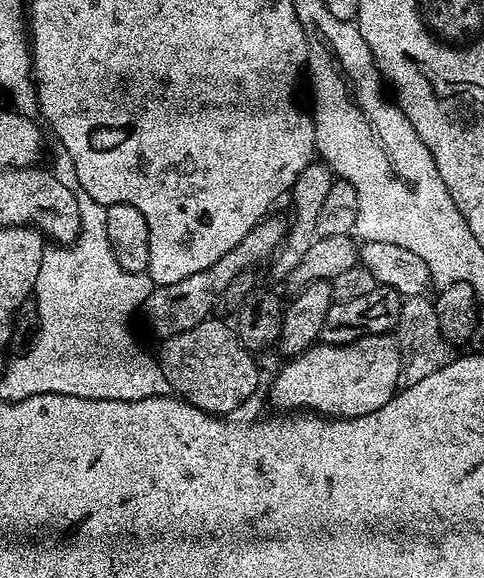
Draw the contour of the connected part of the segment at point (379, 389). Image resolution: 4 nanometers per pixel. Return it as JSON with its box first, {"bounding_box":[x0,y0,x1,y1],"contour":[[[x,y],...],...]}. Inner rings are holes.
{"bounding_box":[270,334,400,420],"contour":[[[394,334],[384,336],[365,336],[351,344],[323,344],[314,345],[301,356],[293,357],[278,372],[274,385],[270,388],[270,400],[278,410],[309,410],[314,414],[321,414],[339,420],[356,418],[364,414],[372,414],[372,410],[380,410],[384,402],[393,398],[399,391],[400,378],[400,350],[398,337]]]}

